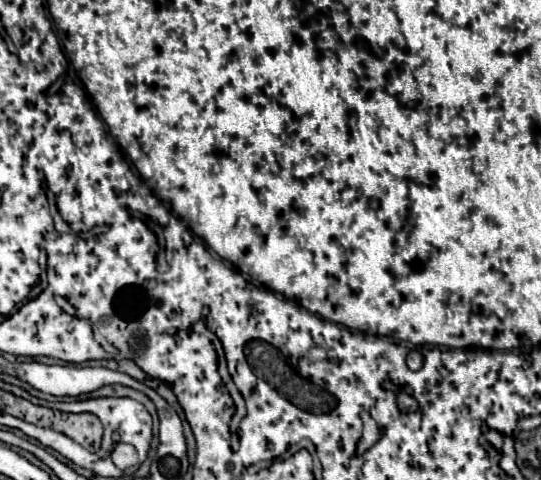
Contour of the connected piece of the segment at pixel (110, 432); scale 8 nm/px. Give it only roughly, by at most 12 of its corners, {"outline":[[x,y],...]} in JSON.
{"outline":[[135,399],[41,401],[67,413],[92,413],[105,427],[99,451],[131,443],[145,461],[151,415]]}

